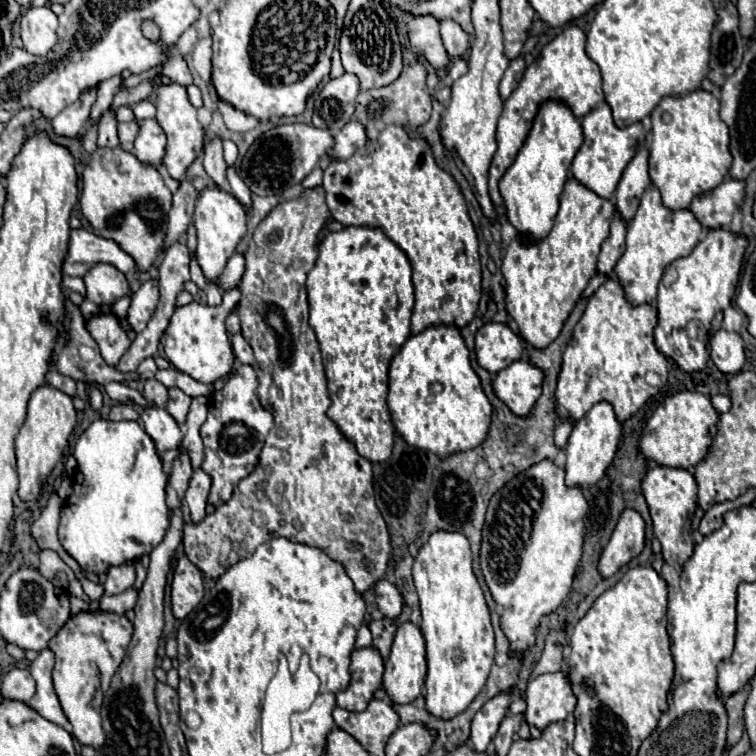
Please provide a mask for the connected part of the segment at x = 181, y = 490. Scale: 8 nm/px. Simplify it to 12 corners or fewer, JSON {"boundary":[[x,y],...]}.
{"boundary":[[186,454],[174,460],[170,484],[180,500],[192,478],[190,458]]}

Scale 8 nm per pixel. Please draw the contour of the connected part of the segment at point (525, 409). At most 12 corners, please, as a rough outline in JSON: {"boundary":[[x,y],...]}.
{"boundary":[[512,362],[494,378],[496,396],[528,416],[542,394],[544,372]]}

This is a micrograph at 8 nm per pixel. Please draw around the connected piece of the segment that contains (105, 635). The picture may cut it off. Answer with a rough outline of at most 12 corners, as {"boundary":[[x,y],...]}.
{"boundary":[[86,610],[50,640],[54,690],[80,744],[100,748],[102,696],[132,638]]}

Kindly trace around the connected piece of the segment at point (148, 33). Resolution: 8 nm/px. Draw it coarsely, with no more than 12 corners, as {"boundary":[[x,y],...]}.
{"boundary":[[152,20],[142,22],[142,32],[150,42],[160,40],[160,28]]}

